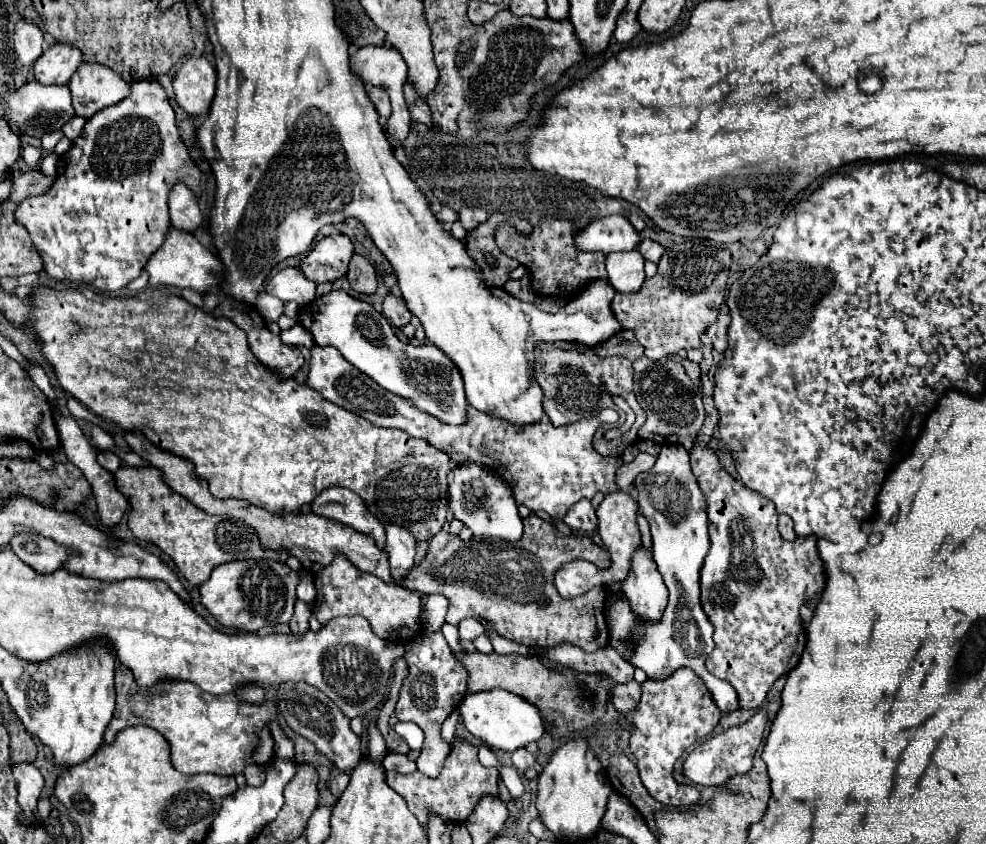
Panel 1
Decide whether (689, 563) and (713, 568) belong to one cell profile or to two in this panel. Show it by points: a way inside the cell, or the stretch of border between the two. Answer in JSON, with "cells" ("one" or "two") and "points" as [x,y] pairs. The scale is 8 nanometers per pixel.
{"cells":"two","points":[[698,484],[707,503],[708,533],[711,543],[710,550],[700,569],[700,603],[704,613],[706,613],[706,617],[714,626],[714,648]]}

